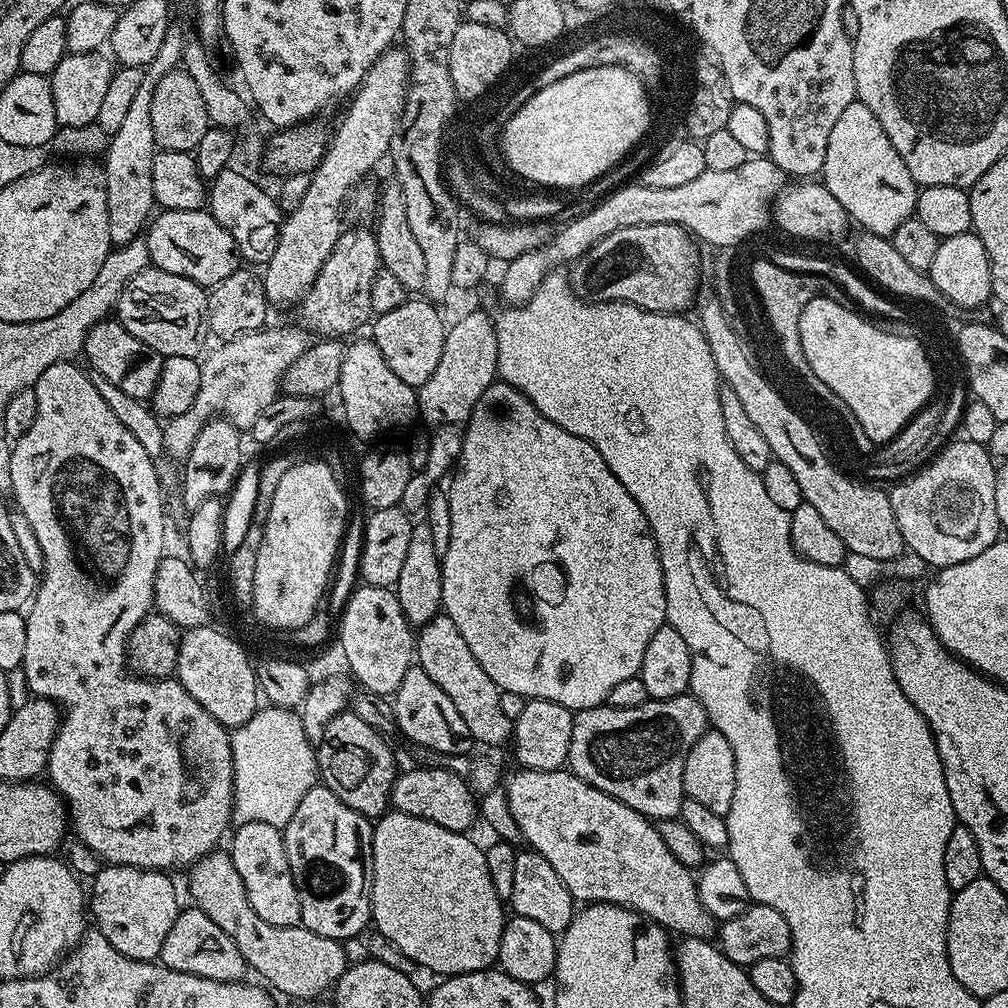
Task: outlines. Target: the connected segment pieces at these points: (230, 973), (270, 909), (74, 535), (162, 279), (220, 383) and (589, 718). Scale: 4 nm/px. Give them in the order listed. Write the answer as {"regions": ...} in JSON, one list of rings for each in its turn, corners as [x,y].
{"regions":[[[[195,906],[185,907],[174,926],[170,926],[166,940],[162,942],[158,960],[170,970],[215,980],[243,981],[244,972],[249,971],[247,962],[242,954],[238,954],[238,946],[230,938],[230,934],[226,934],[226,930],[221,930],[215,922],[210,922],[210,918],[206,918],[206,914],[202,914],[202,910]]],[[[266,822],[241,824],[235,830],[236,833],[231,833],[230,855],[242,877],[242,886],[246,886],[246,898],[250,898],[250,906],[254,906],[258,918],[262,918],[262,922],[270,922],[270,926],[297,927],[300,924],[302,906],[290,862],[286,858],[283,831],[274,826],[266,826]]],[[[59,360],[54,366],[42,370],[42,378],[38,378],[34,391],[38,398],[38,418],[34,418],[34,426],[30,426],[30,430],[26,430],[26,434],[22,434],[12,444],[8,484],[10,489],[12,488],[13,498],[16,499],[15,507],[22,514],[26,514],[26,522],[30,522],[34,535],[38,538],[39,552],[45,559],[38,587],[26,612],[26,654],[22,667],[29,693],[33,697],[50,700],[62,709],[60,728],[56,731],[48,755],[46,780],[55,788],[66,805],[71,831],[100,857],[105,865],[125,864],[135,868],[157,870],[172,870],[172,867],[176,867],[184,870],[202,859],[206,853],[213,851],[219,845],[216,843],[223,838],[224,831],[225,836],[229,831],[228,824],[233,823],[234,762],[229,729],[223,728],[180,685],[179,680],[145,678],[133,674],[126,667],[128,639],[134,626],[138,626],[138,622],[142,622],[153,611],[154,578],[161,560],[166,555],[164,496],[160,493],[160,476],[156,473],[157,461],[150,454],[146,454],[146,450],[142,450],[142,442],[138,442],[138,438],[134,438],[134,434],[130,434],[130,430],[126,430],[126,426],[118,422],[114,410],[106,406],[106,398],[102,398],[102,394],[94,390],[94,382],[90,382],[88,372],[80,369],[76,362]]],[[[143,268],[128,280],[116,303],[114,316],[126,331],[134,334],[134,338],[165,358],[199,357],[205,351],[204,343],[210,340],[208,292],[190,278],[166,274],[166,270],[161,268]]],[[[265,327],[259,332],[242,334],[232,340],[217,343],[212,353],[203,357],[200,373],[202,382],[194,406],[180,416],[173,416],[164,424],[164,450],[170,457],[187,457],[194,446],[202,426],[209,420],[220,418],[228,420],[235,428],[251,430],[258,414],[270,406],[281,395],[281,380],[295,359],[308,349],[310,336],[299,327]]],[[[691,694],[675,696],[669,700],[653,700],[649,698],[642,706],[634,706],[634,710],[622,710],[621,708],[610,708],[607,706],[581,708],[572,718],[572,733],[570,734],[570,750],[568,751],[567,767],[575,776],[582,778],[582,782],[586,782],[590,786],[594,786],[598,790],[610,794],[610,798],[618,798],[618,802],[630,806],[630,810],[638,810],[638,814],[647,816],[648,819],[653,822],[675,820],[679,817],[680,807],[686,799],[684,783],[682,782],[682,770],[686,766],[686,754],[690,754],[690,746],[694,746],[694,742],[698,742],[700,735],[703,734],[703,732],[709,731],[709,728],[710,721],[706,710],[702,706],[702,702],[698,702],[695,696]]]]}

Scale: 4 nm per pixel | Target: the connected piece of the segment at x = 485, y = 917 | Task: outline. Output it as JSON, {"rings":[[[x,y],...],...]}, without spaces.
{"rings":[[[395,810],[385,812],[372,829],[371,923],[375,931],[390,938],[390,942],[394,942],[406,958],[414,958],[414,962],[430,966],[430,970],[434,970],[440,978],[491,968],[500,954],[502,930],[506,923],[505,905],[494,890],[494,882],[490,882],[484,848],[476,845],[470,837]]]}

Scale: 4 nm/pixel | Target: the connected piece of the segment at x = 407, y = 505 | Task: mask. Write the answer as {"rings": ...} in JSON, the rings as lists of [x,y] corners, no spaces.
{"rings":[[[468,312],[456,325],[444,333],[442,358],[434,374],[418,390],[418,416],[428,433],[430,454],[424,468],[419,469],[406,482],[399,507],[409,514],[423,509],[429,497],[437,489],[440,479],[447,477],[455,469],[462,454],[462,442],[468,429],[474,406],[486,394],[490,385],[498,380],[498,338],[493,317],[484,312]]]}

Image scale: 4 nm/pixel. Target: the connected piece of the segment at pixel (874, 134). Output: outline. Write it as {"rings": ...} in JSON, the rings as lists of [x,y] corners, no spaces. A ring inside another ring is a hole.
{"rings":[[[853,102],[842,110],[834,130],[830,130],[830,143],[826,145],[826,162],[822,183],[846,210],[849,221],[865,232],[891,237],[902,222],[913,219],[916,211],[918,186],[902,162],[902,154],[894,150],[894,142],[886,138],[882,122],[874,118],[870,106]]]}

